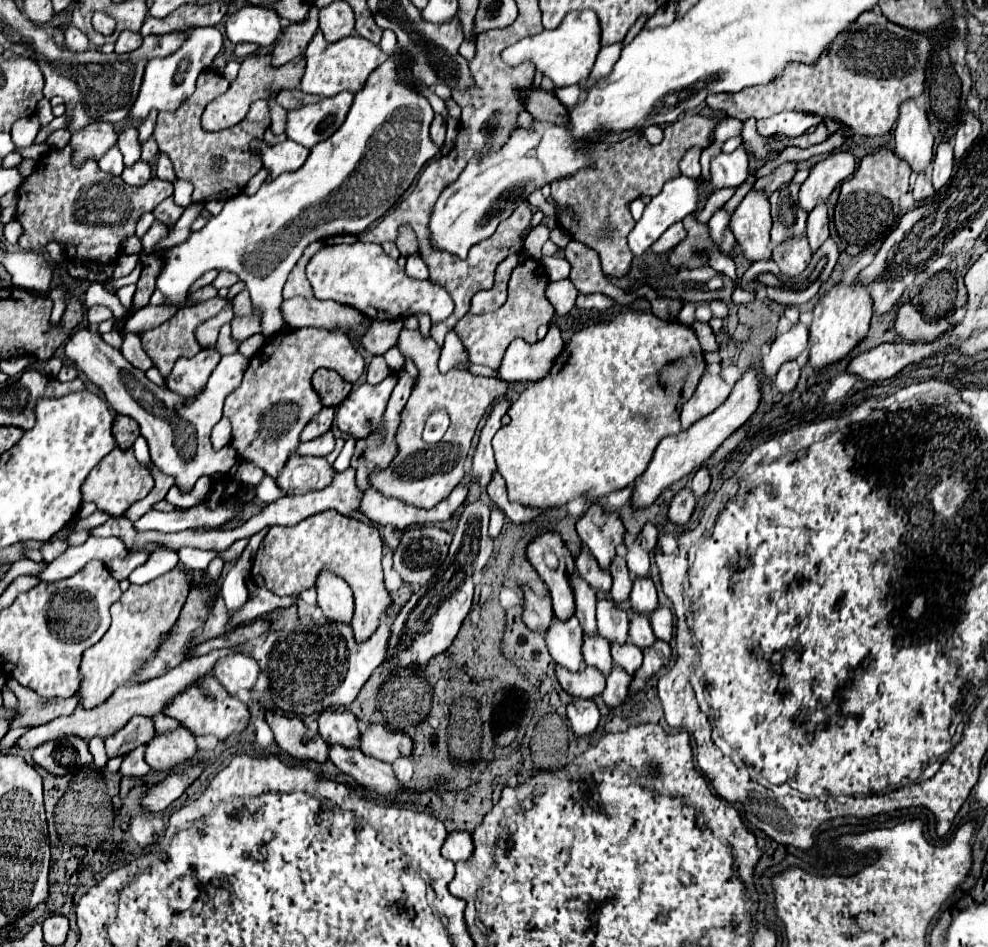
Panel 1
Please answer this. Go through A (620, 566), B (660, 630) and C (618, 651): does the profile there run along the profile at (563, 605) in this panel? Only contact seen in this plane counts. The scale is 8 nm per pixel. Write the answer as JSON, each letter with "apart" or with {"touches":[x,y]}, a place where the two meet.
{"A":"apart","B":"apart","C":"apart"}

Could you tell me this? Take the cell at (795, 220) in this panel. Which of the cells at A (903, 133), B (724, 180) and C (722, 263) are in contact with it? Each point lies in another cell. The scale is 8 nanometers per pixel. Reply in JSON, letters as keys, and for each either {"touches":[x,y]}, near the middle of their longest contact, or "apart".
{"A":"apart","B":"apart","C":"apart"}

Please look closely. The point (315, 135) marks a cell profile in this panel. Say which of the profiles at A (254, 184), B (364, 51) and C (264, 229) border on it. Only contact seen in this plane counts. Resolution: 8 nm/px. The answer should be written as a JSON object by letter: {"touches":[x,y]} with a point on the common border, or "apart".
{"A":"apart","B":{"touches":[338,93]},"C":{"touches":[337,128]}}

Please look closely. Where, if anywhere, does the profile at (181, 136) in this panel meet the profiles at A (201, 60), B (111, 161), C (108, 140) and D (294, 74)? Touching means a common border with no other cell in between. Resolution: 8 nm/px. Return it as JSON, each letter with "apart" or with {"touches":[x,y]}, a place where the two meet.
{"A":{"touches":[188,97]},"B":"apart","C":"apart","D":{"touches":[231,126]}}

